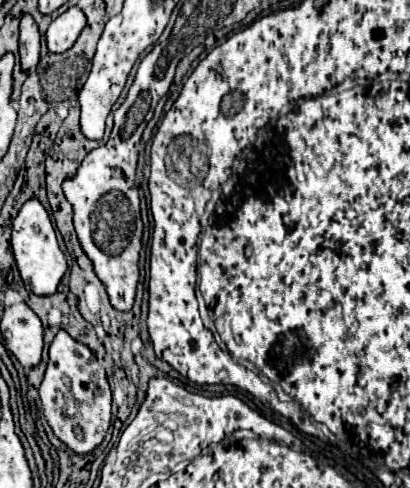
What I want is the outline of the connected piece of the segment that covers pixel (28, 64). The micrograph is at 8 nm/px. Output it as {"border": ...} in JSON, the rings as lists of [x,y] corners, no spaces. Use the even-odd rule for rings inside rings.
{"border":[[[22,16],[20,20],[20,66],[24,72],[34,70],[40,56],[40,34],[32,16]]]}

